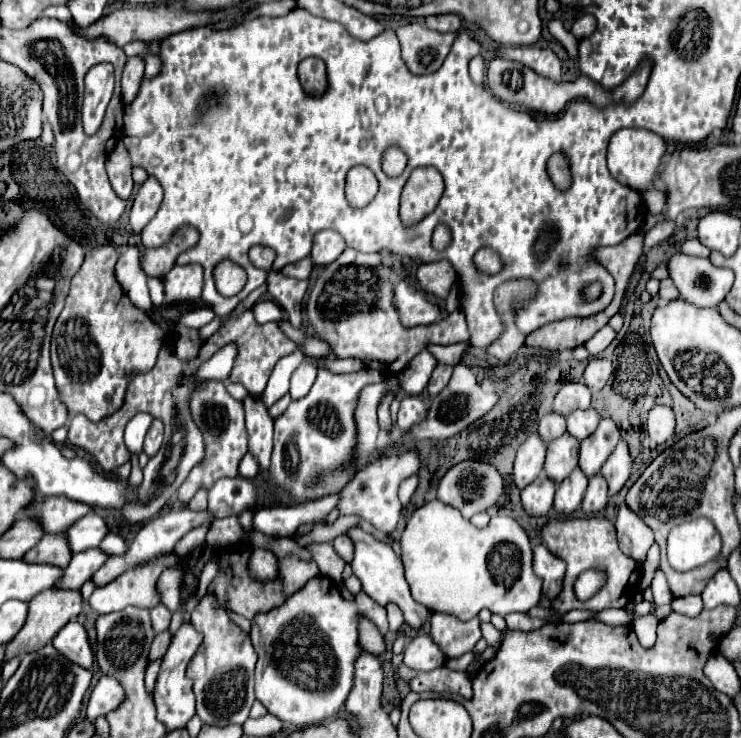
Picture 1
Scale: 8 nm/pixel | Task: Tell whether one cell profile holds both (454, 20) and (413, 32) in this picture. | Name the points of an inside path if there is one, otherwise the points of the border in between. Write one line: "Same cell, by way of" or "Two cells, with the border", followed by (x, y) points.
Two cells, with the border (423, 21), (428, 29), (440, 33), (456, 33)

